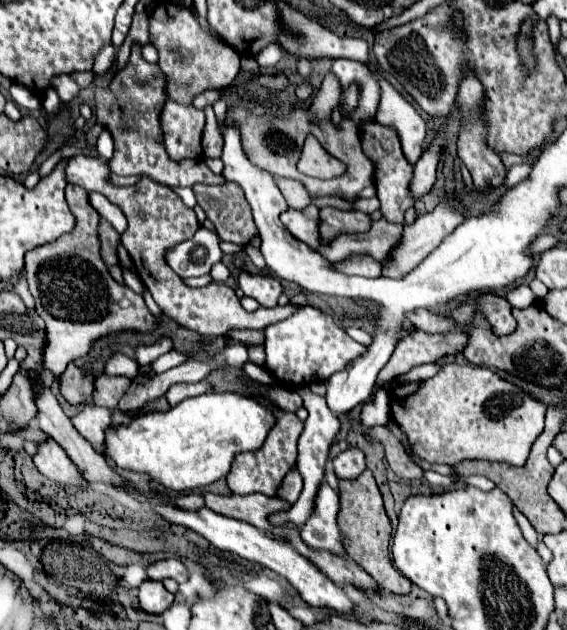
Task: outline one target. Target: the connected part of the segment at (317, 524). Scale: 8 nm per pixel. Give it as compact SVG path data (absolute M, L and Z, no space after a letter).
M325 482L319 488L319 496L315 500L315 512L311 514L311 520L307 520L301 528L301 540L321 552L331 552L335 556L345 556L347 552L343 534L337 524L337 514L339 514L339 496L331 490L331 486Z

